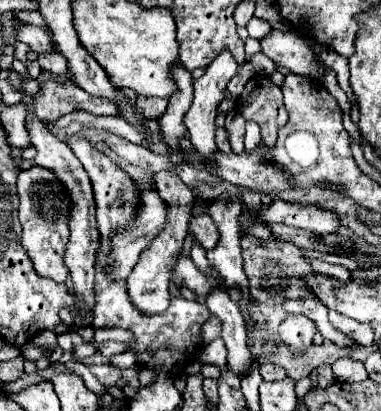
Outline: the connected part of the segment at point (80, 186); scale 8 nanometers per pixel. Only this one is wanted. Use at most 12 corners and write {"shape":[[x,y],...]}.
{"shape":[[25,96],[35,164],[55,172],[69,194],[71,272],[79,310],[95,306],[101,234],[87,172],[55,140]]}

